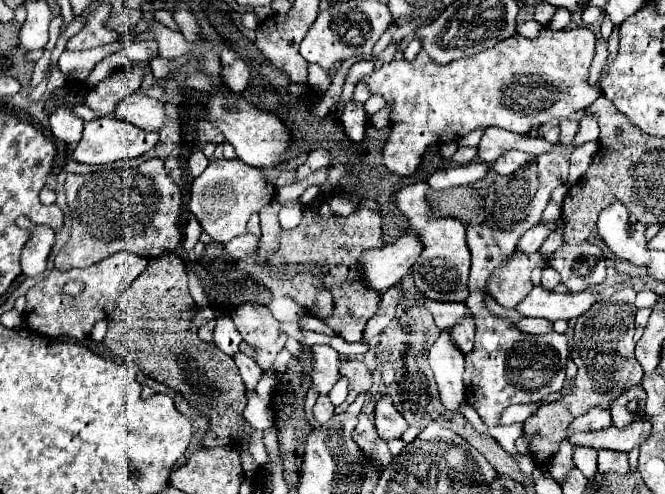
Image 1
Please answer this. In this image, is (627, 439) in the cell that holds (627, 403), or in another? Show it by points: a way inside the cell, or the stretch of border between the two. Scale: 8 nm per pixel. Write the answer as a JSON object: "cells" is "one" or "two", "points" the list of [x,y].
{"cells":"two","points":[[612,424],[615,425],[615,427],[620,427],[620,430],[623,430],[625,427],[631,426],[633,423],[646,419]]}

